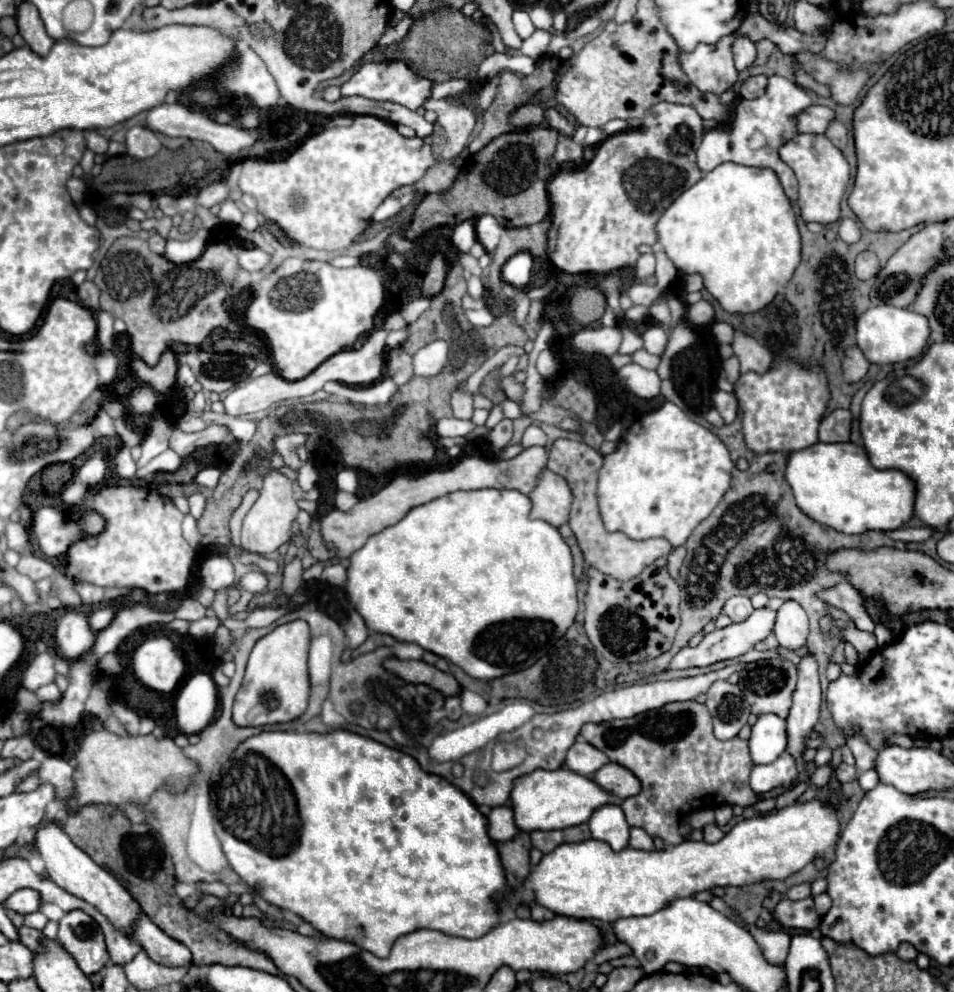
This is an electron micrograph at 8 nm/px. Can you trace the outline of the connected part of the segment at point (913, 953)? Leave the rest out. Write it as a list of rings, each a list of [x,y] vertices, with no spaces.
[[[900,944],[900,948],[896,950],[896,956],[900,958],[900,960],[906,960],[906,962],[912,962],[912,960],[916,960],[916,956],[918,956],[918,950],[912,946],[912,944]]]

